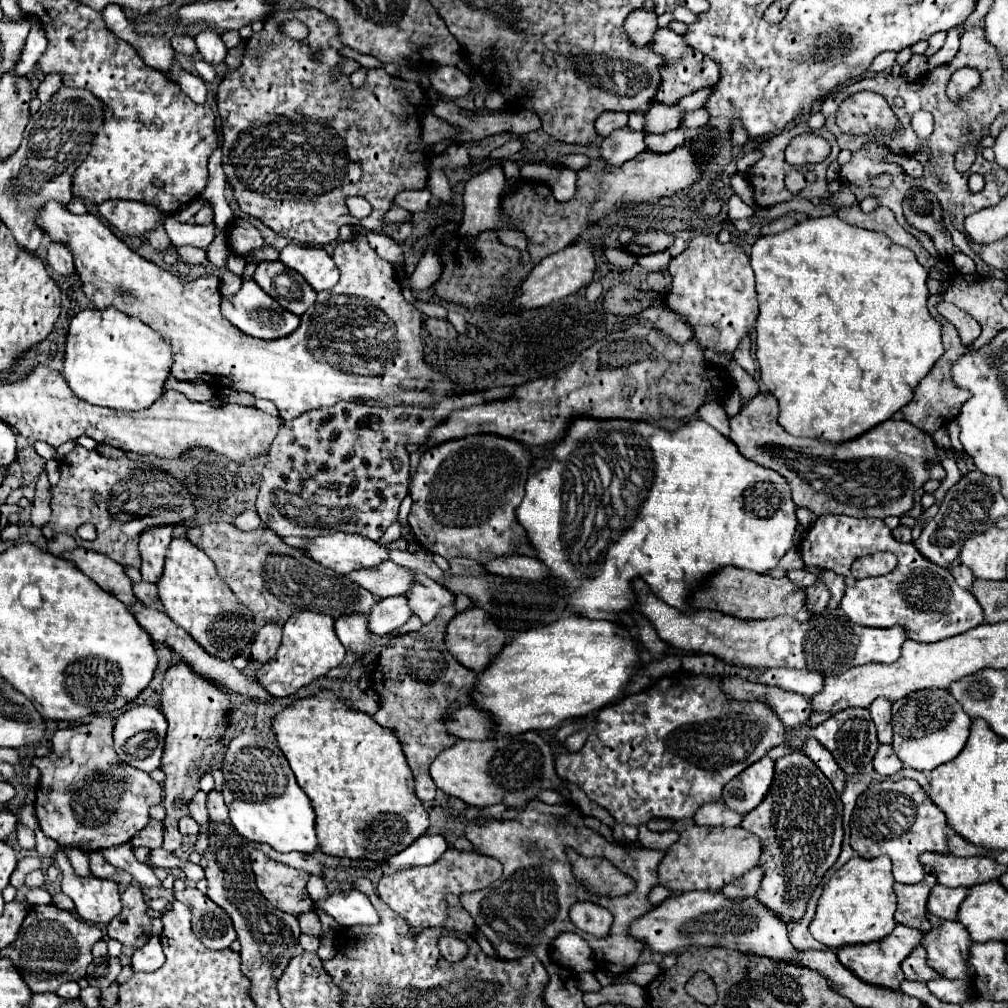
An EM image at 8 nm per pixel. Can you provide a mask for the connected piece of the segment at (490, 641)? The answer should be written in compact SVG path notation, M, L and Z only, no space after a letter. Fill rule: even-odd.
M472 607L472 609L464 611L464 613L456 613L452 617L452 621L448 623L448 629L446 629L446 647L470 671L476 671L476 673L486 671L488 665L494 661L494 657L502 651L504 645L506 645L504 631L498 629L498 625L490 619L490 615L484 609L480 609L480 607Z

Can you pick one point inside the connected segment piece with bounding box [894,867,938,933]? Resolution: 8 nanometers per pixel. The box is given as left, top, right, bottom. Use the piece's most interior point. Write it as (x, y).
(911, 911)

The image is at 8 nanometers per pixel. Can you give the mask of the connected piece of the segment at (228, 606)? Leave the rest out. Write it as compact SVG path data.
M176 537L166 553L162 577L158 579L158 597L164 613L194 637L210 655L228 659L244 651L246 643L254 639L252 619L242 603L234 597L230 587L218 577L214 563L186 537Z

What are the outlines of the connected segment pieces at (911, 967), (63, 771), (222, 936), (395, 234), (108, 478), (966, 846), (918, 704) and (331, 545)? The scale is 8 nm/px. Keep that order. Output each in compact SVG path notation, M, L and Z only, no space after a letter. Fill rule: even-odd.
M916 947L902 963L902 971L906 975L906 979L910 981L932 981L938 979L940 973L936 973L934 969L930 969L930 965L926 963L926 951L924 947Z
M94 717L90 723L56 731L52 737L52 753L48 757L34 757L32 761L42 773L34 801L36 817L42 833L60 843L60 847L74 847L92 853L128 843L150 823L150 807L162 803L162 787L148 773L118 761L112 739L114 721L114 717Z
M198 889L174 891L174 899L190 907L192 929L206 947L226 949L236 939L236 931L232 927L230 917L224 913L224 909L214 905L214 901L210 901L210 897L206 897Z
M400 223L398 227L394 227L394 229L392 229L392 235L390 235L390 237L392 237L394 241L402 243L404 239L408 239L408 237L410 237L410 233L412 233L412 225L410 225L410 223Z
M76 445L74 451L60 459L60 481L56 487L50 487L50 491L52 521L42 527L44 537L54 539L56 533L70 533L80 547L104 553L124 567L140 569L138 537L144 527L152 523L160 525L164 519L168 523L174 521L174 525L194 521L192 495L170 473L150 463L132 461L128 457L108 459L98 451L84 449L82 445ZM80 523L92 523L98 531L98 539L82 541L76 535ZM108 535L114 535L114 541Z
M952 835L948 837L948 845L950 845L950 853L958 855L958 857L972 857L972 855L990 855L988 849L984 847L974 847L970 841L966 841L962 835Z
M944 689L914 691L892 705L892 747L904 767L916 771L932 771L942 763L952 761L968 739L972 719L962 711L960 703Z
M334 533L326 537L314 537L304 551L318 563L338 571L350 573L368 569L390 559L390 549L378 541L370 541L362 535Z

